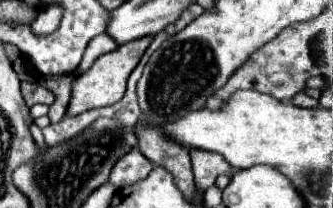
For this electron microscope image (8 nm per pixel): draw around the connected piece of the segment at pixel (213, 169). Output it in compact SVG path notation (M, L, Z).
M190 151L190 155L192 155L194 179L196 179L196 185L200 187L200 191L206 191L210 185L214 185L218 175L232 175L232 171L234 171L216 153Z

